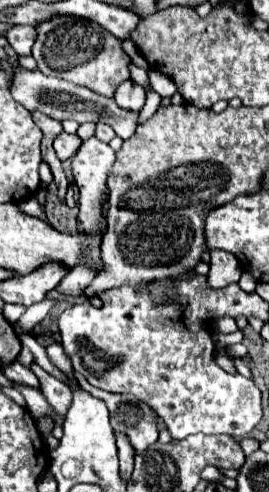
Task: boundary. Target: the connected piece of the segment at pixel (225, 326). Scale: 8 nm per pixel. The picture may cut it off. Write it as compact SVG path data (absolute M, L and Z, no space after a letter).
M219 317L219 319L215 321L215 329L217 329L219 333L233 333L233 331L237 331L237 323L235 323L235 319L231 319L231 317Z

